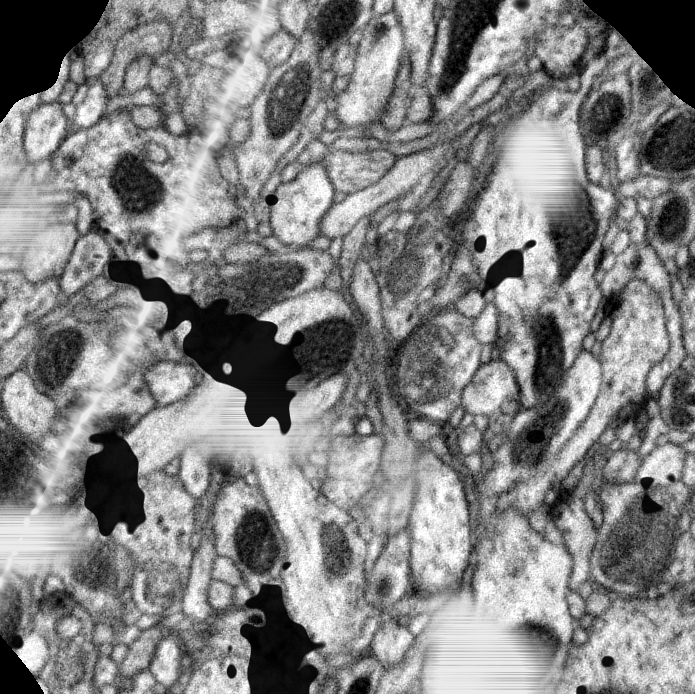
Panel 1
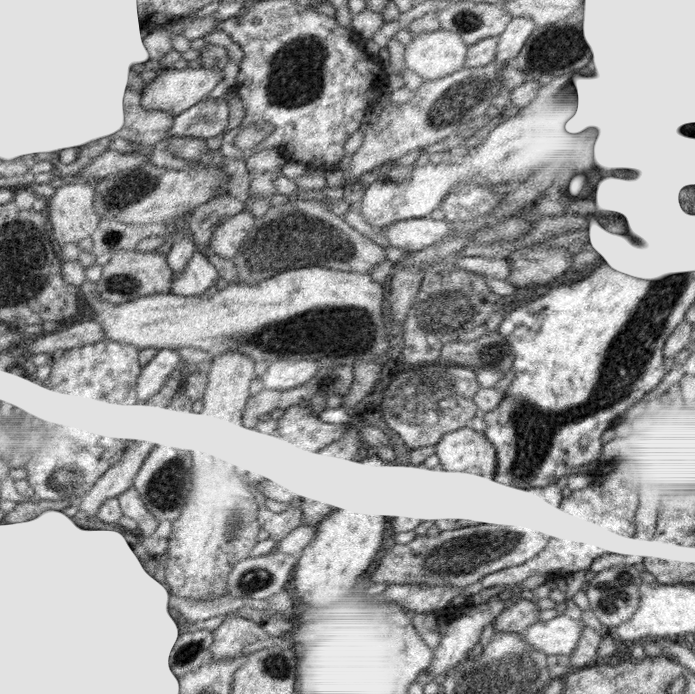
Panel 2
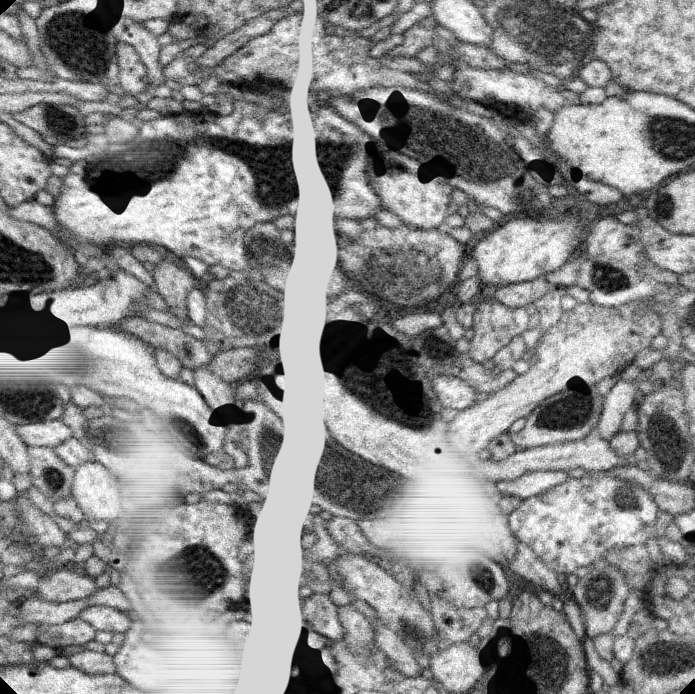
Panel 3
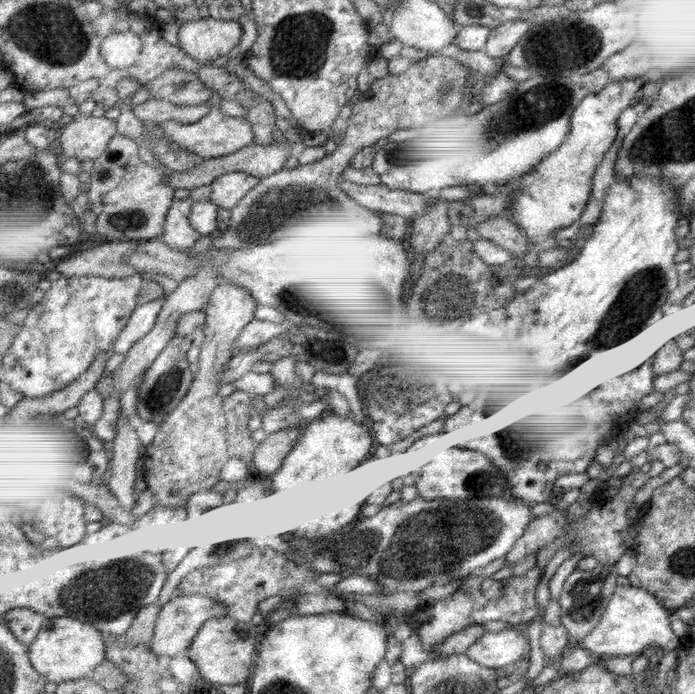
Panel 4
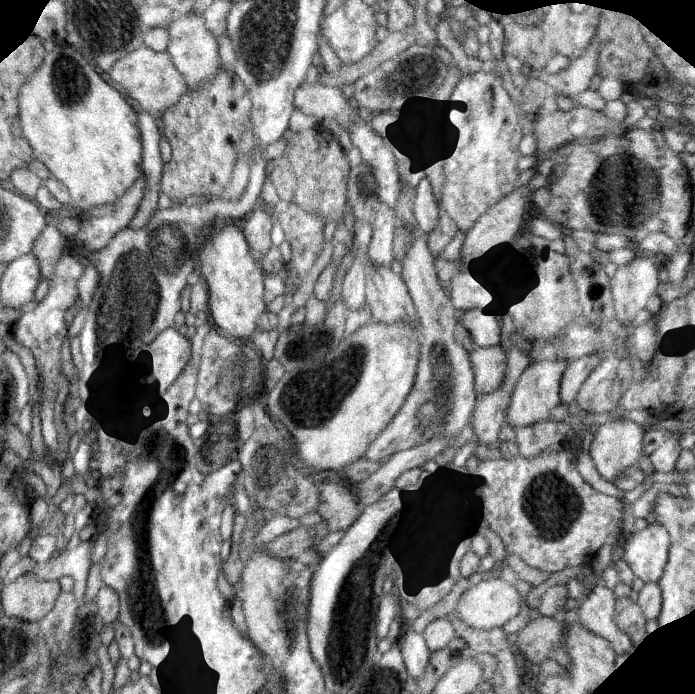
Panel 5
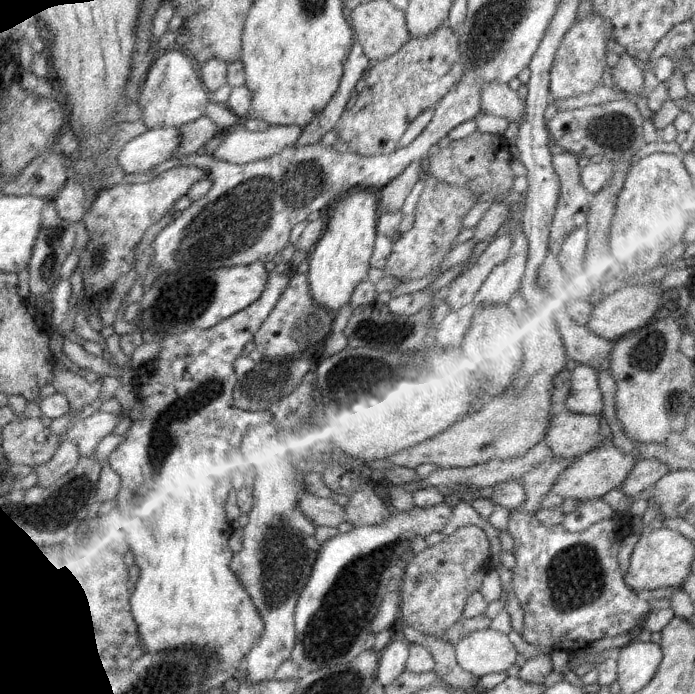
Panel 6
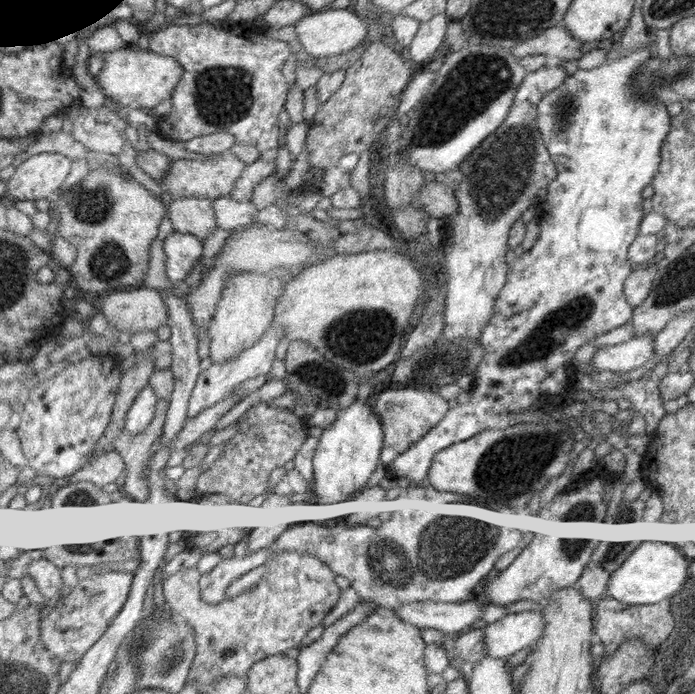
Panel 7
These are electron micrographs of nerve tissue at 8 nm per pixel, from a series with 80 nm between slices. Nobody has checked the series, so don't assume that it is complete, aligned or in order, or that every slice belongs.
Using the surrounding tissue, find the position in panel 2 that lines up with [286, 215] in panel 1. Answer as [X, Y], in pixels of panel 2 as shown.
[379, 199]

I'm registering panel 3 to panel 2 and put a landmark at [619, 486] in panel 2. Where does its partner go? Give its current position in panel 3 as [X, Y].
[253, 66]

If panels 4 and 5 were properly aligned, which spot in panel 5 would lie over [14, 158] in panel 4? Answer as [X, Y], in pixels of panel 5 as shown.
[661, 215]

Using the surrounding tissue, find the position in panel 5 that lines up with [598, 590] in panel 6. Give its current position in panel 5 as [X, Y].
[579, 505]

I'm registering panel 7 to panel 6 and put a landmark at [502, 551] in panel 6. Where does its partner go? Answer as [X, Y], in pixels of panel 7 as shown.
[290, 136]

